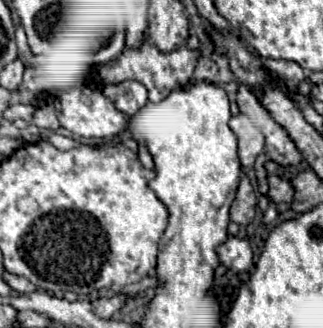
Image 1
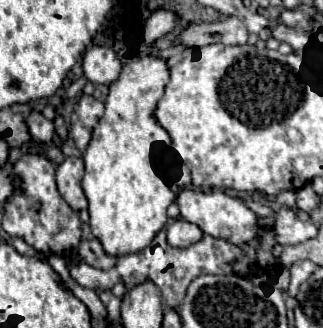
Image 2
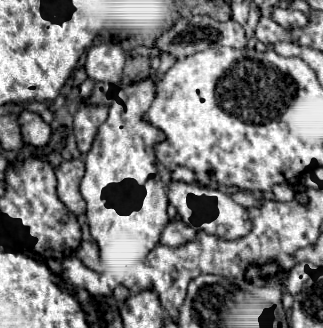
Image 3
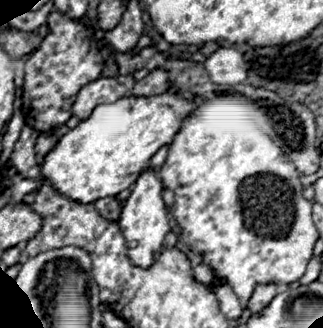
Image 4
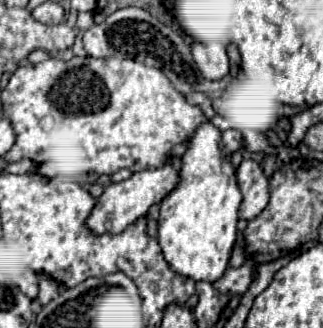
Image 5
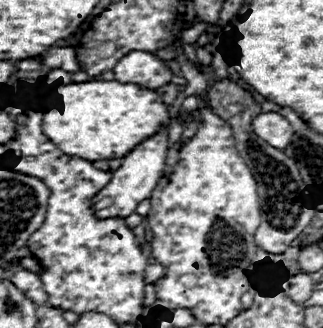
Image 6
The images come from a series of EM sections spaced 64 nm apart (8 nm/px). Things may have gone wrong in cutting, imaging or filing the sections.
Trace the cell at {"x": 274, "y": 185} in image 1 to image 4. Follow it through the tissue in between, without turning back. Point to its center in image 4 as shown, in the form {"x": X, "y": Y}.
{"x": 125, "y": 37}

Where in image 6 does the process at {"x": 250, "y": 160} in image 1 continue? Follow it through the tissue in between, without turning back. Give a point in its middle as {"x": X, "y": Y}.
{"x": 147, "y": 70}

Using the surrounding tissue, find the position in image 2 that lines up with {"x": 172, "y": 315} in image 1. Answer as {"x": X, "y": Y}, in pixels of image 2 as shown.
{"x": 165, "y": 13}

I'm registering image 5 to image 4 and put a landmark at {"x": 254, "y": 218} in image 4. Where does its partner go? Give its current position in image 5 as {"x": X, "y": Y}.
{"x": 68, "y": 110}

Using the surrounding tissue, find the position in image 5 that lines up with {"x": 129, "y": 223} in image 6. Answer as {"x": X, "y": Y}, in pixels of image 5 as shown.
{"x": 98, "y": 189}

